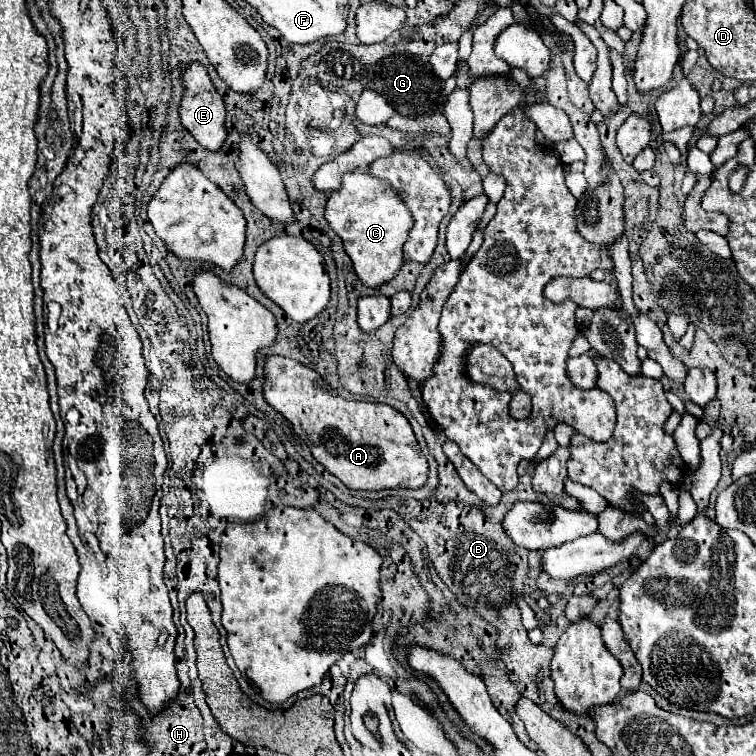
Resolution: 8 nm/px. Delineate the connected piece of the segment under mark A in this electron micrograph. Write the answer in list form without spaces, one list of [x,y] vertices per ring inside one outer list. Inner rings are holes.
[[[269,355],[265,359],[265,383],[263,383],[265,401],[279,411],[295,429],[295,433],[309,445],[313,457],[331,471],[345,487],[357,491],[381,491],[381,489],[417,489],[427,479],[427,459],[421,453],[421,447],[413,435],[413,429],[403,413],[383,403],[365,403],[365,401],[349,401],[339,397],[321,375],[301,363],[281,357]]]

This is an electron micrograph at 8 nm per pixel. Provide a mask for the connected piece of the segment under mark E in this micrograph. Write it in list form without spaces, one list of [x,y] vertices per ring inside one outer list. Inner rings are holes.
[[[189,63],[181,69],[179,73],[181,85],[183,85],[183,97],[179,103],[179,117],[183,127],[197,139],[197,143],[209,151],[217,151],[217,147],[221,147],[221,143],[227,137],[225,131],[225,105],[221,95],[215,91],[207,69],[201,63]]]

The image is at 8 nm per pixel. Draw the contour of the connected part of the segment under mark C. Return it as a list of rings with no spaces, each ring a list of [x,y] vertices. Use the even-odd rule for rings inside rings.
[[[369,173],[345,175],[341,185],[327,197],[325,219],[341,237],[353,271],[363,285],[379,287],[397,275],[403,265],[403,243],[413,227],[413,217],[389,183],[381,183],[381,179],[373,179]]]

